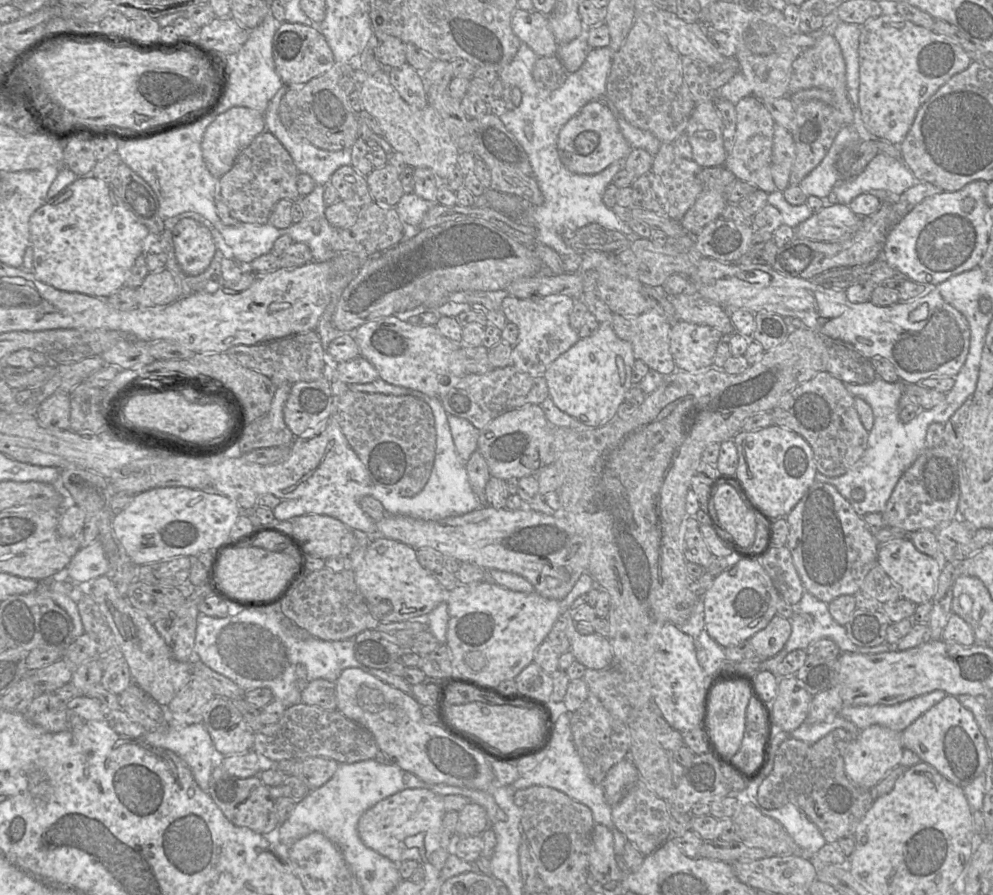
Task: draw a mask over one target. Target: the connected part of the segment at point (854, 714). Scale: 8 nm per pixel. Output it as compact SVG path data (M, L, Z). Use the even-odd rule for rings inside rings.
M934 690L895 705L843 706L840 716L853 723L860 731L872 725L881 725L902 733L946 696L942 690Z

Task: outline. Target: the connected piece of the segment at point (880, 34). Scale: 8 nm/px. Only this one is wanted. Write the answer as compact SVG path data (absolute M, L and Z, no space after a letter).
M883 14L861 26L858 54L858 106L864 130L872 138L883 139L896 146L905 139L919 107L950 78L967 69L972 62L964 49L946 36L918 26L898 14Z

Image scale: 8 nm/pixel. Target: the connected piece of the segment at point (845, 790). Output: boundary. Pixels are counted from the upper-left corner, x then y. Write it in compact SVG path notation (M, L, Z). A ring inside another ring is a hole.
M842 728L832 730L814 743L790 736L781 743L771 773L758 788L759 804L765 809L795 805L819 828L829 844L852 837L874 801L870 790L851 782L845 773L844 753L852 739L851 734Z

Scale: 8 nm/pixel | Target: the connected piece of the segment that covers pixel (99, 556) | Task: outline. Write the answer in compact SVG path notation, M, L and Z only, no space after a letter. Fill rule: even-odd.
M100 541L81 548L67 566L68 578L80 585L89 585L110 571L110 562Z

